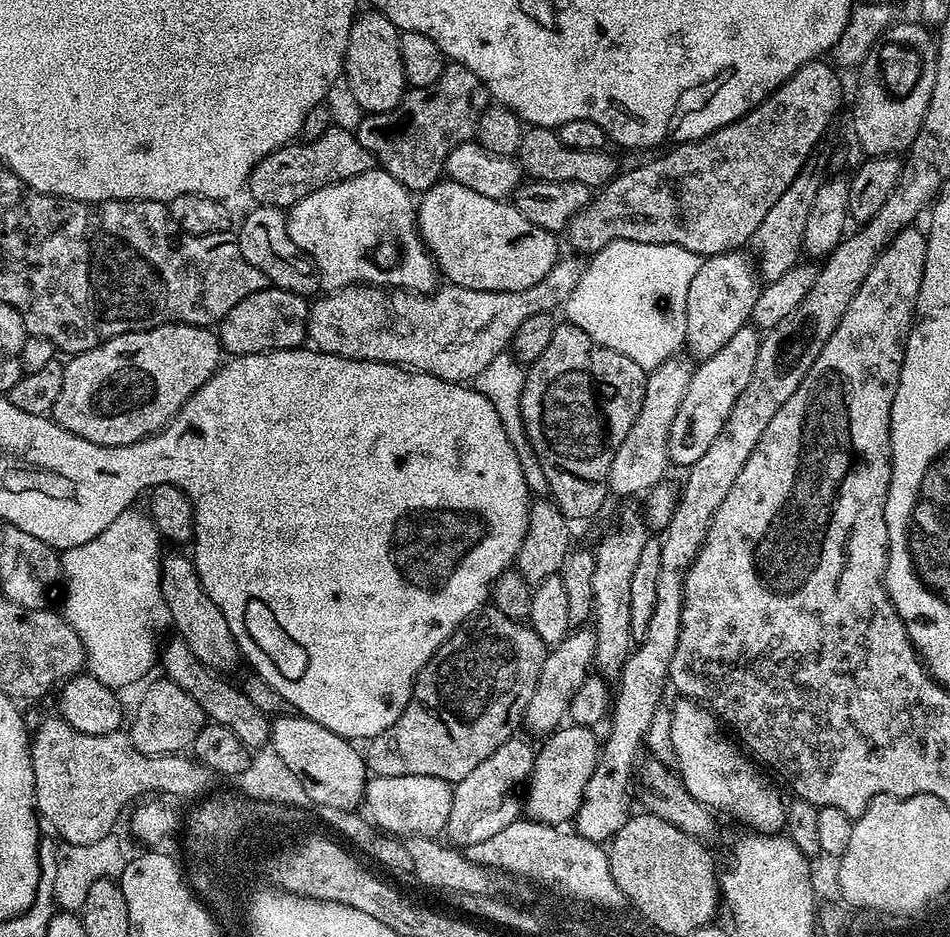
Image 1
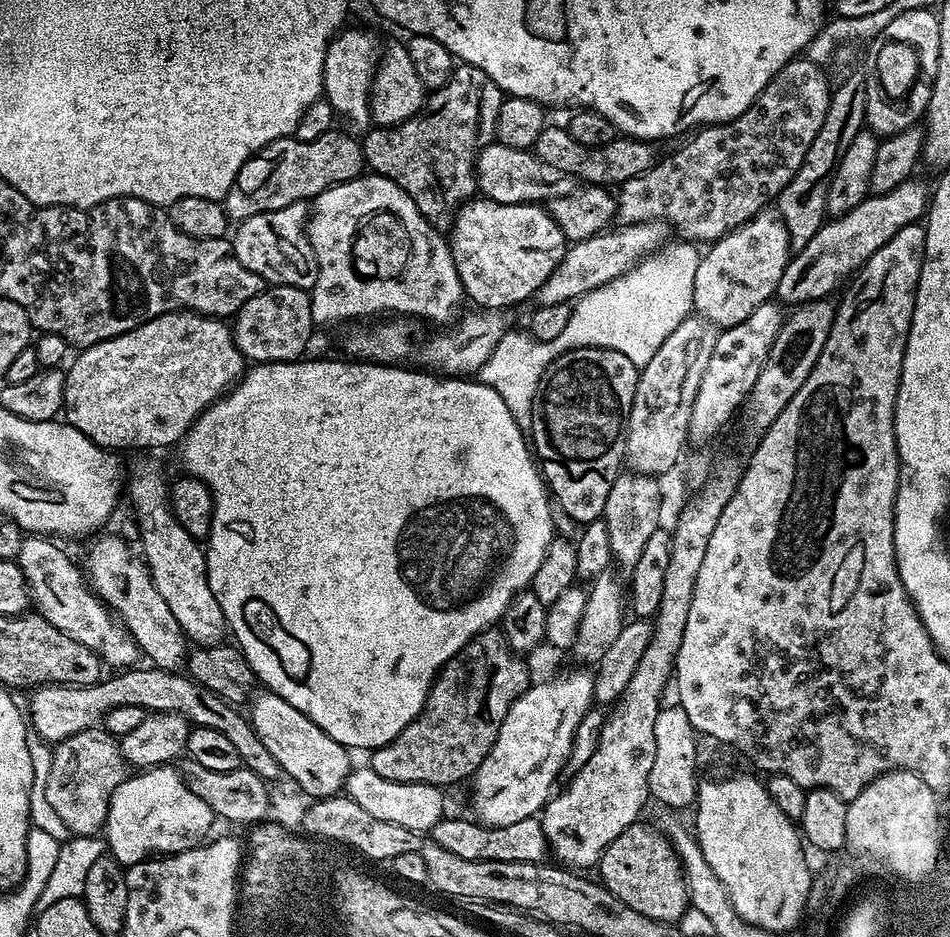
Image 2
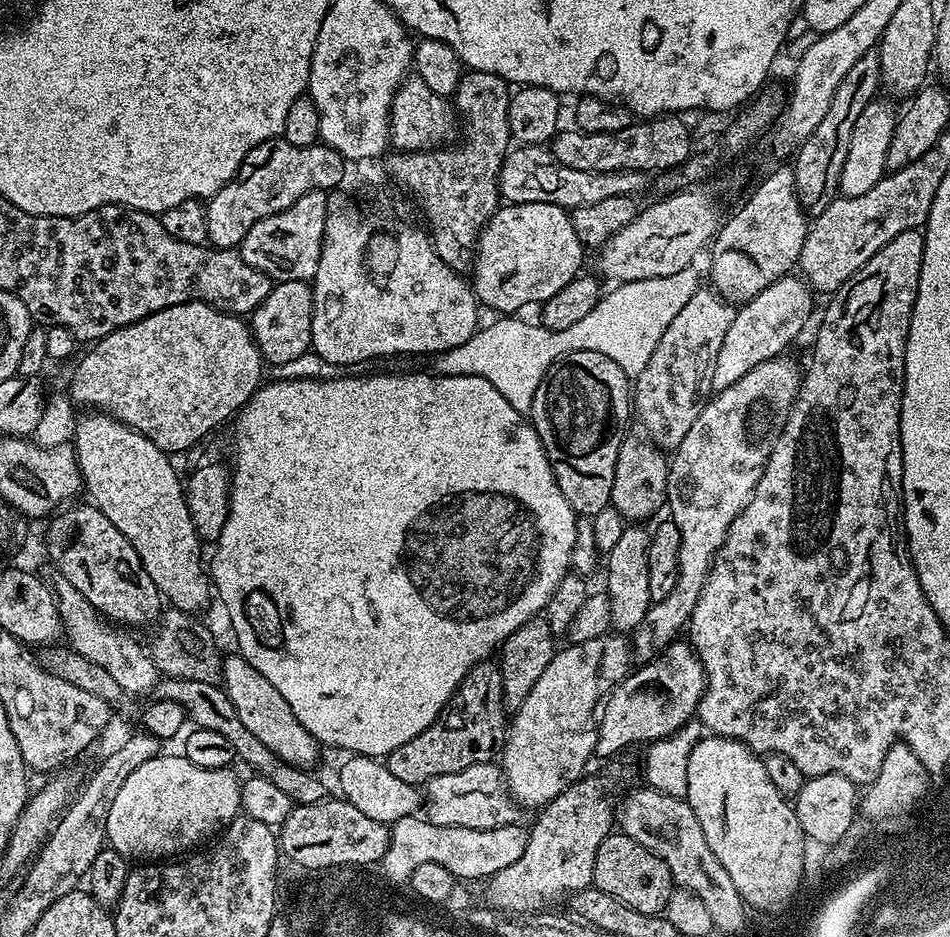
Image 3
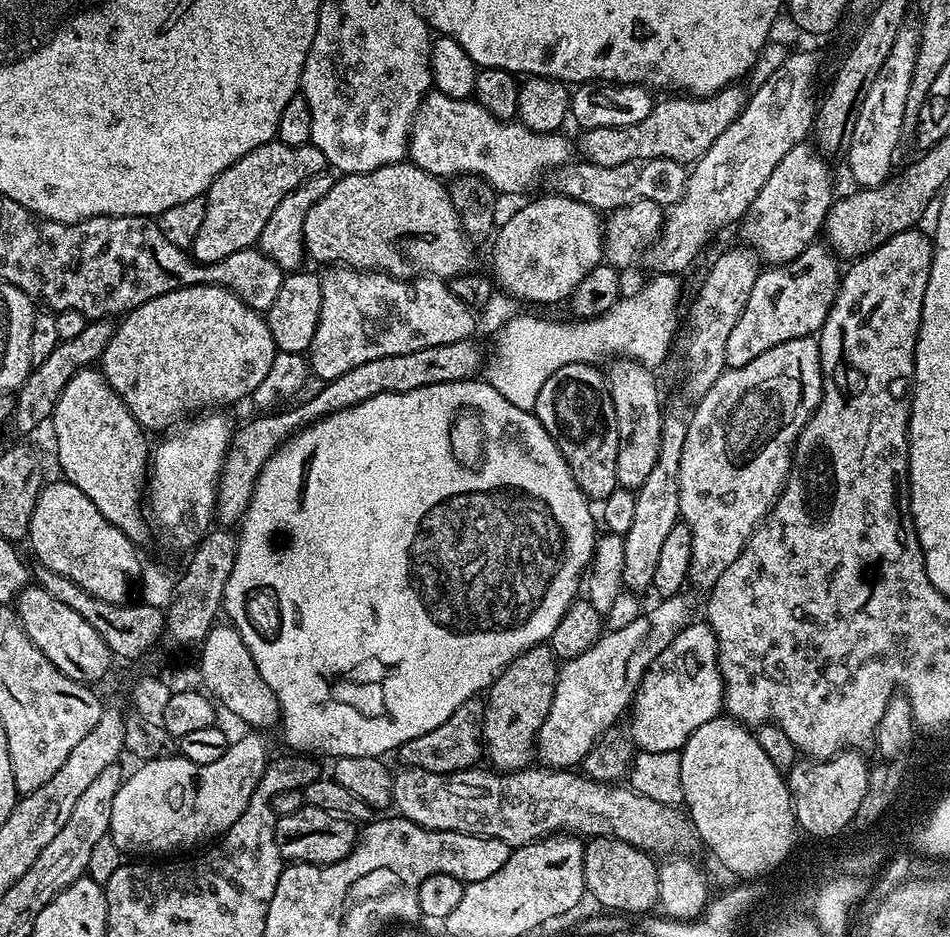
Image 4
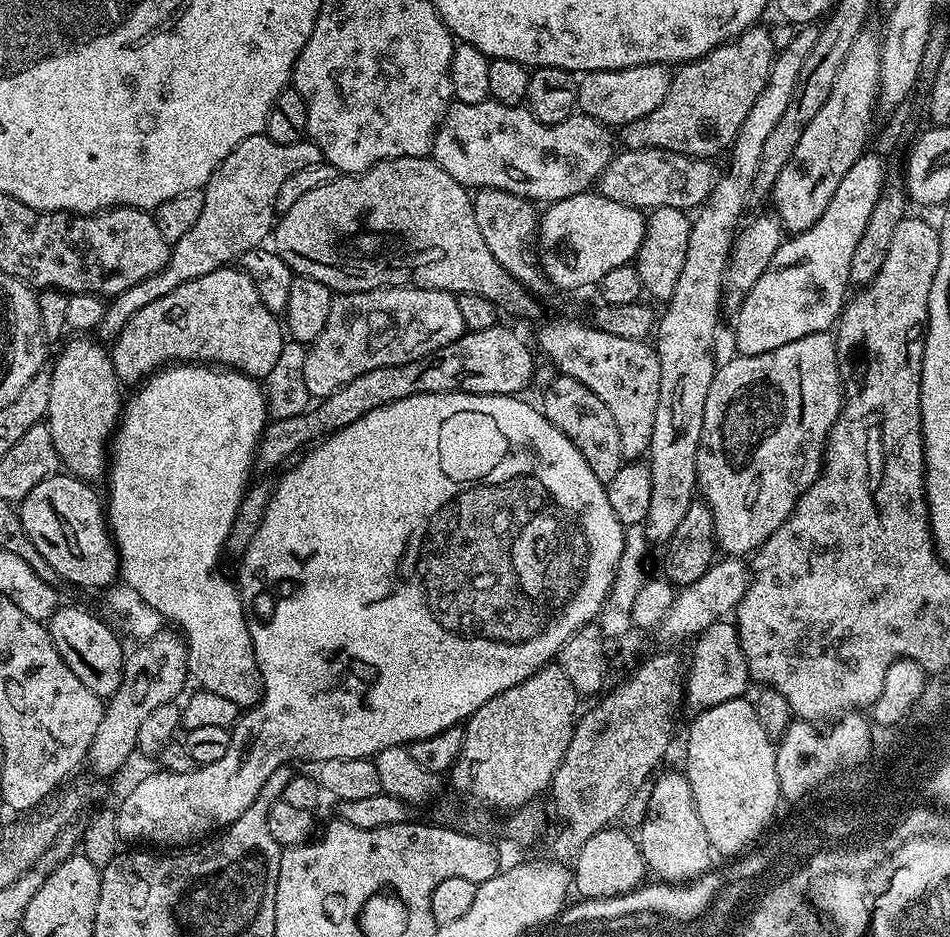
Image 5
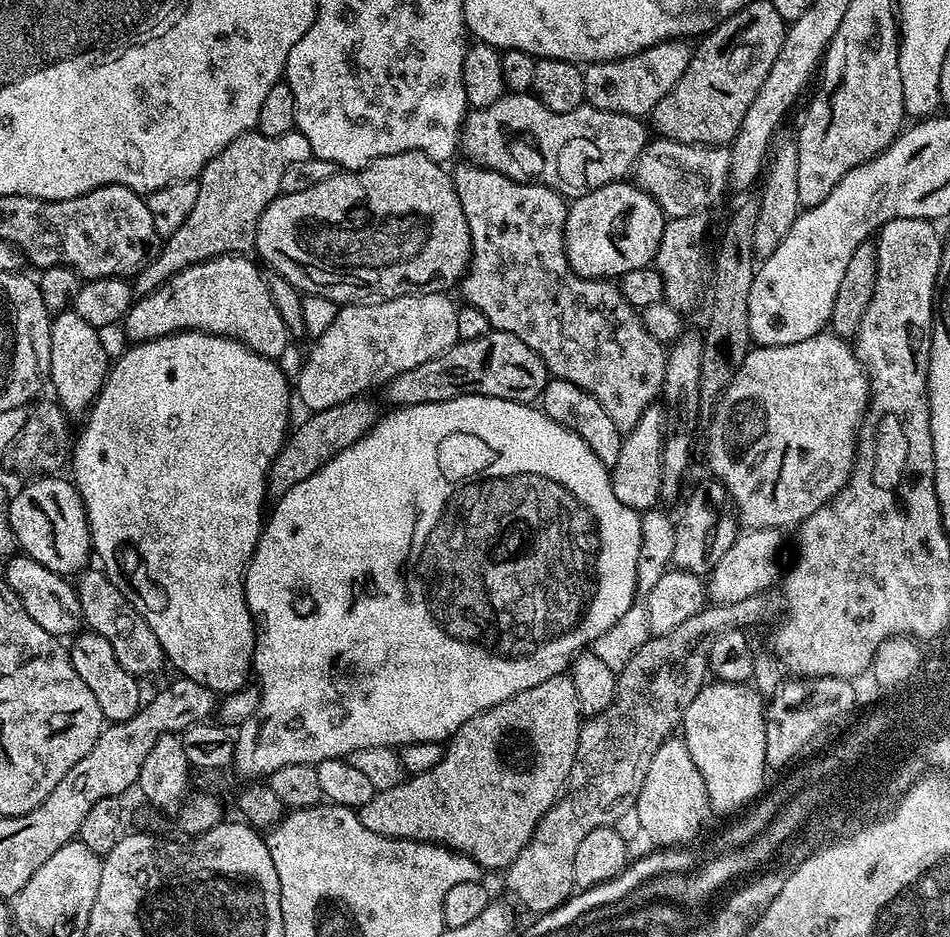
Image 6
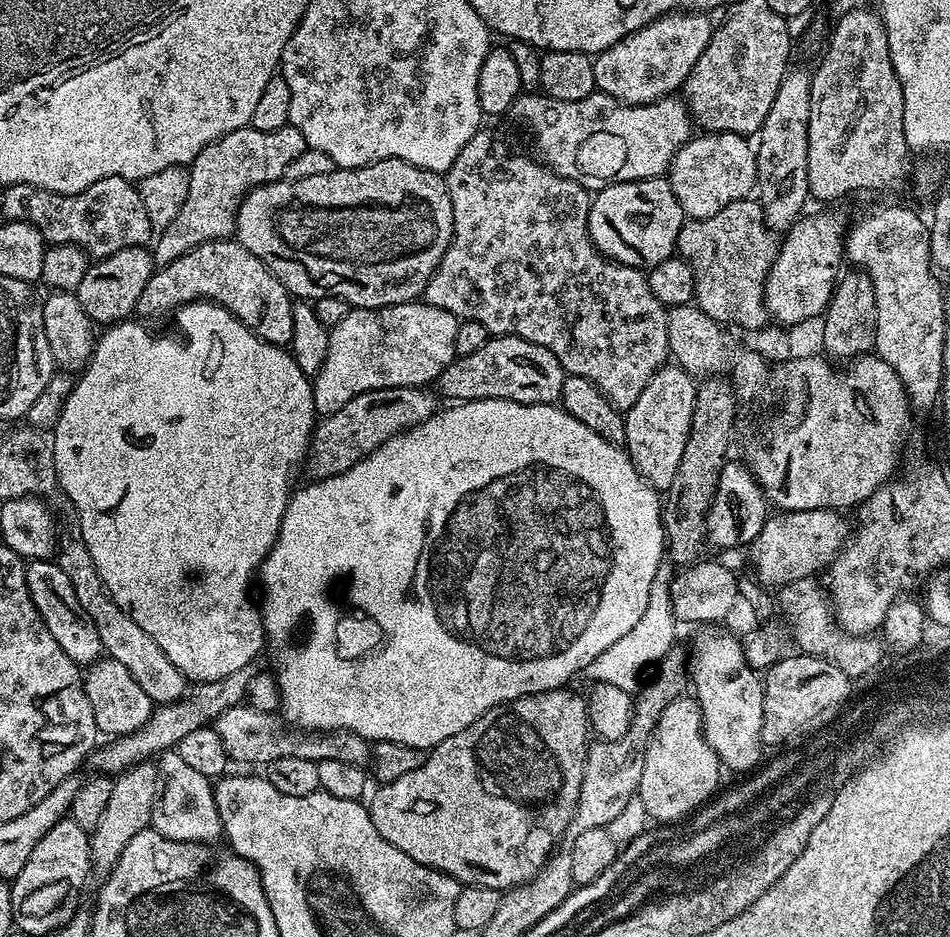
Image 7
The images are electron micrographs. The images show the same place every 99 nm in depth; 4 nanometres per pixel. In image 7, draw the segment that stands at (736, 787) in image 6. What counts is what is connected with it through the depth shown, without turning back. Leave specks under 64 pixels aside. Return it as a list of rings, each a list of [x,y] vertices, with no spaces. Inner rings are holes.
[[[708,626],[696,636],[696,641],[690,648],[690,680],[696,689],[694,695],[700,703],[704,737],[712,749],[732,768],[753,768],[758,762],[761,747],[756,745],[756,739],[762,734],[764,680],[754,671],[744,657],[744,645],[735,640],[728,632],[723,632],[720,626]]]

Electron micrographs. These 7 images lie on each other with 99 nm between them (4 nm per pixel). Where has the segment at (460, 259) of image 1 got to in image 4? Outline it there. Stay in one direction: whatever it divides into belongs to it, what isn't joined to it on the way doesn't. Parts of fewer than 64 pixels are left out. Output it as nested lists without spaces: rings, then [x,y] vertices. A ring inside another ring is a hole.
[[[551,195],[530,201],[504,225],[501,223],[500,233],[499,228],[495,233],[496,245],[492,248],[491,275],[499,291],[501,288],[532,304],[567,301],[578,282],[601,264],[604,255],[601,213],[582,202],[574,202],[569,196]]]

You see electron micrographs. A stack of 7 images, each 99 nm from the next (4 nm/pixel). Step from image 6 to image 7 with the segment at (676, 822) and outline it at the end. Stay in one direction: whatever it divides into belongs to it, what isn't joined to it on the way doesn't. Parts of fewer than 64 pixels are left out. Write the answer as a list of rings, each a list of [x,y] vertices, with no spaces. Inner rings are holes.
[[[680,695],[677,700],[670,702],[670,706],[666,706],[666,710],[662,710],[652,731],[652,737],[648,739],[648,748],[644,752],[642,766],[642,782],[638,793],[639,803],[644,803],[646,810],[644,812],[661,825],[667,824],[669,817],[680,816],[682,812],[687,812],[691,816],[695,810],[712,800],[717,793],[718,786],[715,783],[717,765],[718,754],[704,737],[700,703],[695,695]]]

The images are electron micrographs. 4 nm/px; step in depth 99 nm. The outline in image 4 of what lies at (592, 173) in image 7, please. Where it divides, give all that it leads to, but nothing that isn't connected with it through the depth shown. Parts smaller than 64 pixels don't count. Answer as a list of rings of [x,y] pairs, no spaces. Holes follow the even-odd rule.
[[[435,90],[424,97],[412,120],[407,159],[432,176],[477,176],[497,193],[524,192],[544,175],[555,173],[573,159],[573,145],[560,132],[535,132],[519,122],[494,118],[475,99],[455,100]],[[500,160],[532,160],[528,176],[504,176]]]

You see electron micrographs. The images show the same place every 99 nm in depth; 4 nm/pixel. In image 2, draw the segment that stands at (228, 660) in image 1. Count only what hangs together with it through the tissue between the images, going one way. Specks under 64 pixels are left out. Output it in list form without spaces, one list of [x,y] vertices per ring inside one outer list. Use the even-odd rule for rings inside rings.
[[[140,464],[132,472],[132,481],[126,484],[126,500],[132,503],[136,511],[136,524],[140,527],[140,544],[144,547],[142,559],[148,565],[148,573],[162,598],[166,598],[166,606],[170,606],[174,618],[178,618],[178,626],[182,626],[184,635],[196,646],[207,646],[221,643],[226,636],[226,625],[222,606],[218,606],[218,598],[214,598],[214,590],[208,585],[206,558],[201,541],[196,540],[186,530],[182,530],[182,522],[174,518],[168,502],[169,481],[152,464]]]

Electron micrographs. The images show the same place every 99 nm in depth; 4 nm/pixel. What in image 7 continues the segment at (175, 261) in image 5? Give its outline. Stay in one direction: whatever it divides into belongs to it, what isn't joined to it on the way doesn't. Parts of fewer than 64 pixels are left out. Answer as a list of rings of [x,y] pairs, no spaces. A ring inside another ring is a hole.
[[[249,126],[210,142],[192,159],[186,202],[182,202],[182,210],[178,210],[174,222],[155,237],[150,248],[153,261],[157,265],[169,264],[206,242],[229,239],[236,231],[236,212],[244,195],[258,186],[284,179],[286,166],[290,166],[305,147],[300,131],[291,126],[269,132]]]

